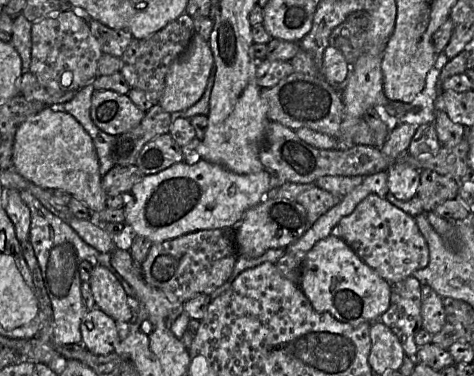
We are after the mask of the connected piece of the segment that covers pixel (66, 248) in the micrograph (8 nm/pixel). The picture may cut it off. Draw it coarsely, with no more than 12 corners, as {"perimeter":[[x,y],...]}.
{"perimeter":[[30,192],[29,241],[52,306],[36,337],[80,344],[81,285],[110,254]]}

